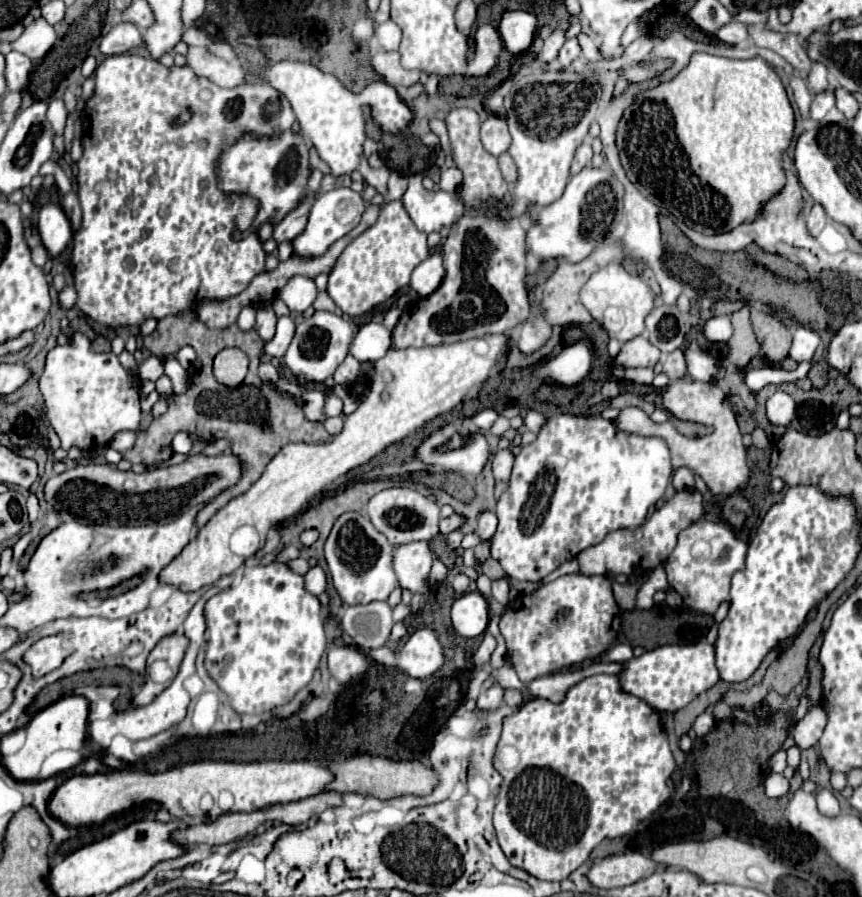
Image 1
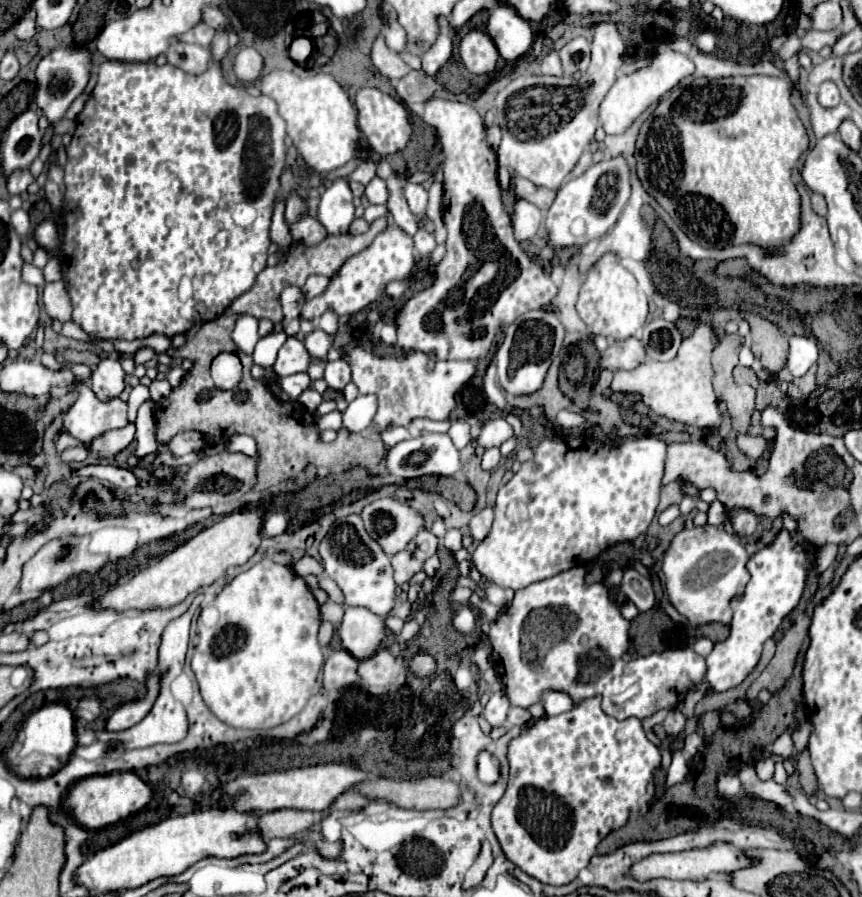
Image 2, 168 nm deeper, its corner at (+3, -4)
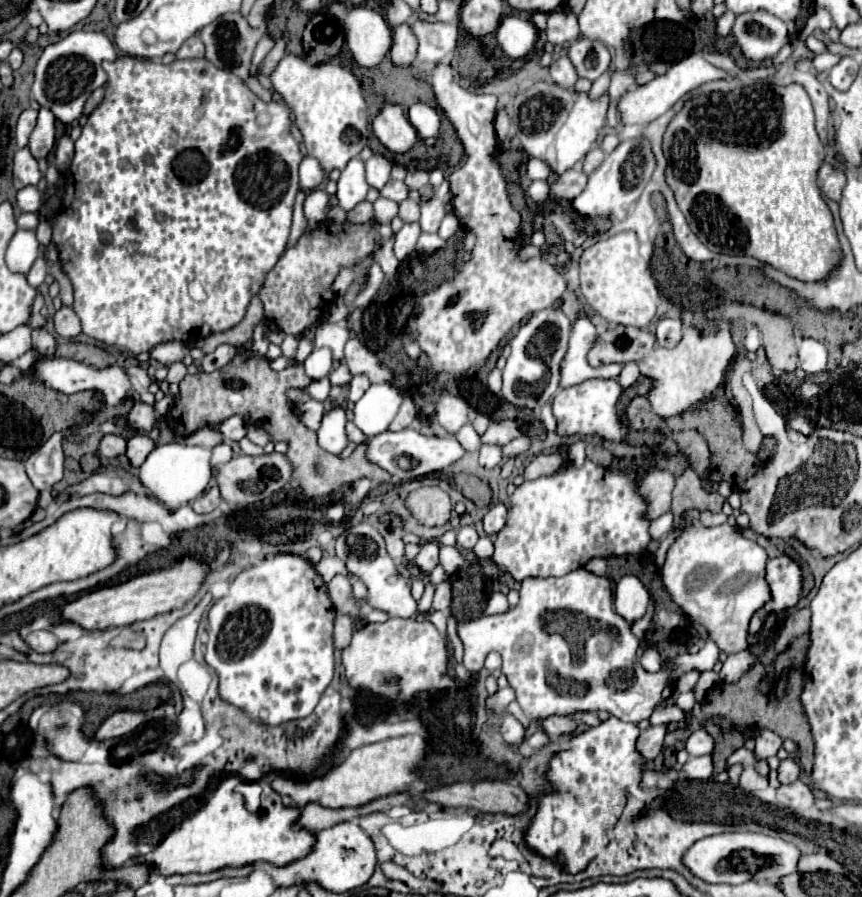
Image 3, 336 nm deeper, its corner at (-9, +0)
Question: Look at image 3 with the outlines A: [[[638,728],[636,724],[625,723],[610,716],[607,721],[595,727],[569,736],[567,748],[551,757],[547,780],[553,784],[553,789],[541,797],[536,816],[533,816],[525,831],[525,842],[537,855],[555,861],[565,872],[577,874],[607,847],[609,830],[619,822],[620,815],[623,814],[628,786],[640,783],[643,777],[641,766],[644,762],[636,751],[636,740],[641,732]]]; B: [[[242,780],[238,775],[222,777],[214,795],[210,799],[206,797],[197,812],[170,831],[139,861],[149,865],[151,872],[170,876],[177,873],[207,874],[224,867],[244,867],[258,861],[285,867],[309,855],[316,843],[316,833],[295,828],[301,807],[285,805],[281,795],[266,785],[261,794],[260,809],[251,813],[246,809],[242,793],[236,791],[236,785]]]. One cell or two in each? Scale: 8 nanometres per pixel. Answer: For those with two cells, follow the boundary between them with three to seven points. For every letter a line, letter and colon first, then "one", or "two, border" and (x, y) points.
A: one
B: one

